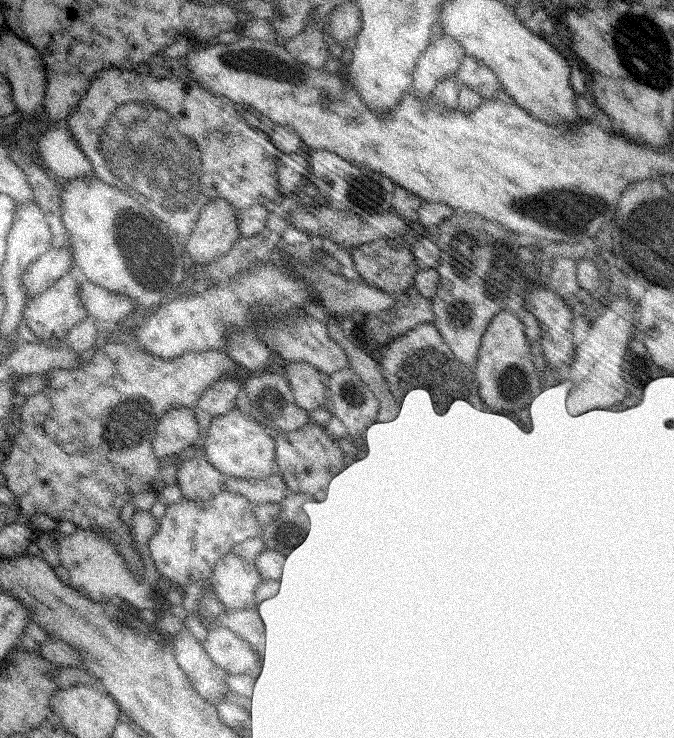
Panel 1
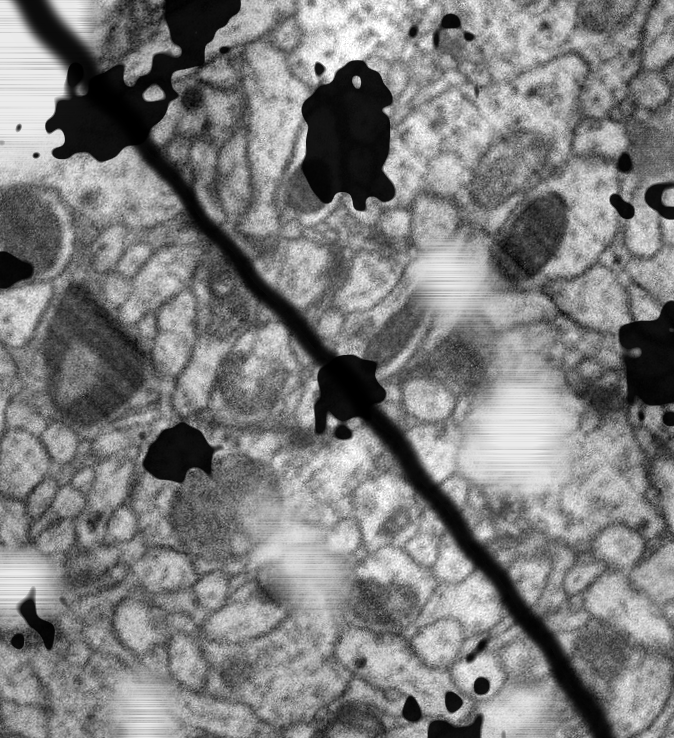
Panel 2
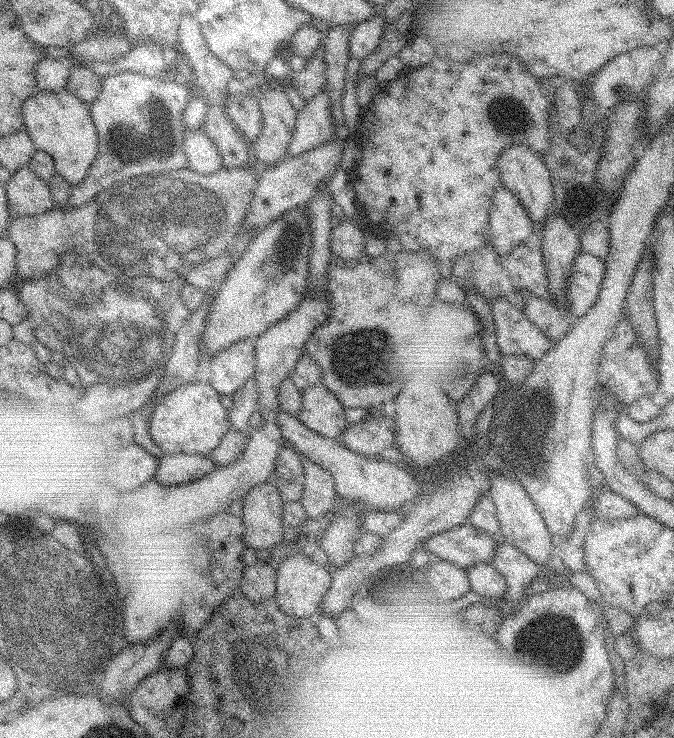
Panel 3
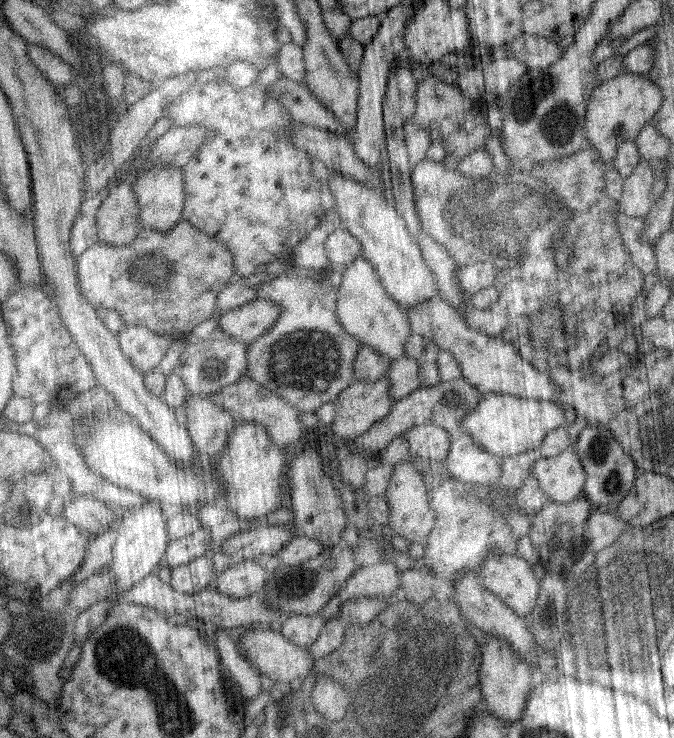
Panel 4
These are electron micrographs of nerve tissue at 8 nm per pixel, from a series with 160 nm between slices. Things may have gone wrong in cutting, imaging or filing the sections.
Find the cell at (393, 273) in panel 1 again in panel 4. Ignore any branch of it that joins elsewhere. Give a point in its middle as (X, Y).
(305, 357)

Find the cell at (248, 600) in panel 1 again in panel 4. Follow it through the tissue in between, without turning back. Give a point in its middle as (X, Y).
(407, 496)

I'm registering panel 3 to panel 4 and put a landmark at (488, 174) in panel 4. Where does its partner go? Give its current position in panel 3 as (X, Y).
(185, 174)

